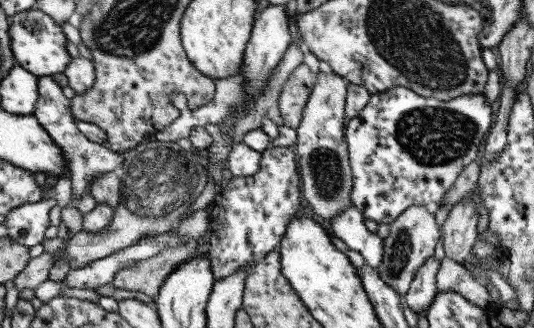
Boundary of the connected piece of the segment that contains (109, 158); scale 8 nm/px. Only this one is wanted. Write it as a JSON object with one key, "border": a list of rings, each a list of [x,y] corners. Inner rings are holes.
{"border":[[[52,76],[36,78],[36,106],[32,115],[36,117],[38,124],[52,137],[52,141],[62,149],[62,155],[66,159],[70,183],[72,187],[71,197],[82,198],[89,194],[91,183],[95,178],[107,173],[112,173],[118,164],[123,164],[123,155],[116,154],[101,144],[88,140],[76,126],[76,120],[70,113],[70,101],[62,94],[61,87],[52,79]]]}

